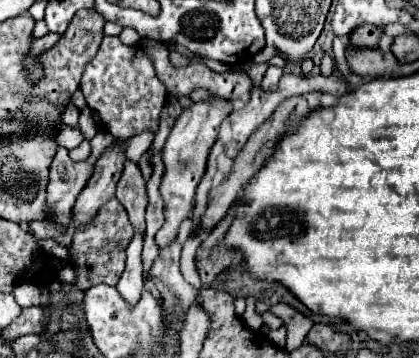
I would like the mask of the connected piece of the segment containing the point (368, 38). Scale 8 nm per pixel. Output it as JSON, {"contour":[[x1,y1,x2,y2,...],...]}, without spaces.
{"contour":[[362,25,350,35,350,43,356,47,378,47,378,39,382,37,382,31,374,25]]}

